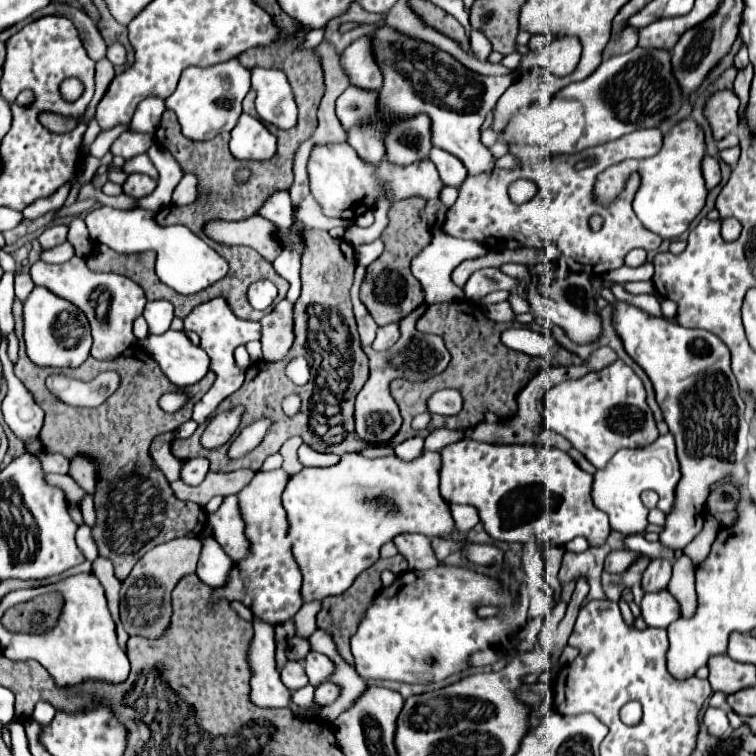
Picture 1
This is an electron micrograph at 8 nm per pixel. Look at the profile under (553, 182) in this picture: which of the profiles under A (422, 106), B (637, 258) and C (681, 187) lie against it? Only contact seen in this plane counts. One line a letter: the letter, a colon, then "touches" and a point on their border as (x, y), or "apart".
A: touches (481, 172)
B: touches (633, 249)
C: touches (636, 214)

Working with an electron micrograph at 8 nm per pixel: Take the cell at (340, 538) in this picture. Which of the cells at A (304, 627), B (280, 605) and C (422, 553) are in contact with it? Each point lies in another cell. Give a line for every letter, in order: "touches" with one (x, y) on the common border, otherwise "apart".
A: touches (312, 600)
B: touches (291, 541)
C: touches (411, 532)

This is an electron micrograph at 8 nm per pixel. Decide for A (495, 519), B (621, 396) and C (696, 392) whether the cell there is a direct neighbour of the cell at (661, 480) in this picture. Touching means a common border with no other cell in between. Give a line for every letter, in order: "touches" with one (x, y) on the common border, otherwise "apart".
A: touches (597, 507)
B: touches (629, 448)
C: touches (679, 471)

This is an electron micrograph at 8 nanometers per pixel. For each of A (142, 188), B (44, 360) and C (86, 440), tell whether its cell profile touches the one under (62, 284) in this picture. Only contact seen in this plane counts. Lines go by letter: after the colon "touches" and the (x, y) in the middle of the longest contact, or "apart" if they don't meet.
A: apart
B: touches (76, 307)
C: touches (116, 358)

